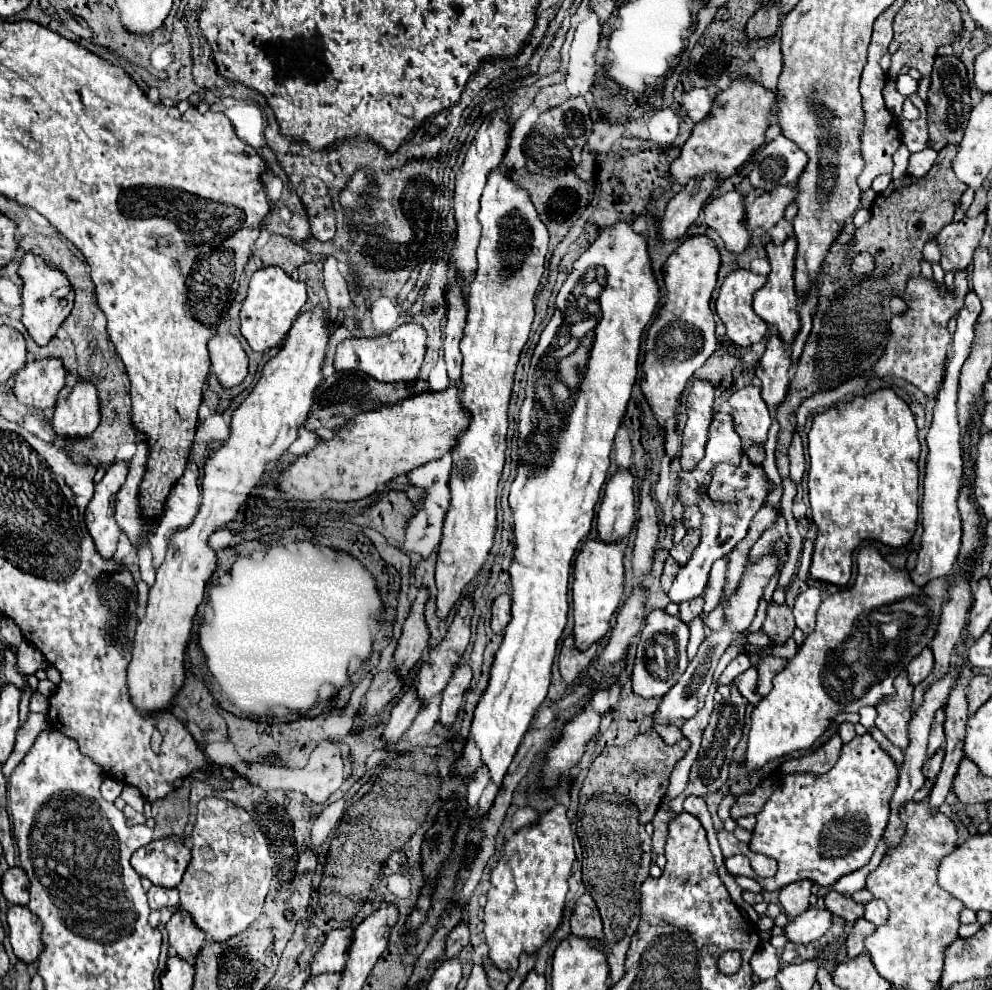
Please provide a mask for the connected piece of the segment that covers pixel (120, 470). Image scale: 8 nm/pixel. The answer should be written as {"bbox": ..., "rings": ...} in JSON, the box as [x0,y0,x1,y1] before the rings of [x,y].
{"bbox":[84,462,126,560],"rings":[[[116,462],[106,468],[104,478],[96,484],[94,498],[86,506],[84,522],[88,534],[92,536],[98,554],[104,560],[110,560],[116,552],[116,542],[120,536],[118,524],[114,522],[114,494],[118,494],[118,486],[126,480],[126,464]]]}

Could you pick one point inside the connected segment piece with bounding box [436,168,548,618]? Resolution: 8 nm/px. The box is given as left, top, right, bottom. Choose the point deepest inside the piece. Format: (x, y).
(512, 251)

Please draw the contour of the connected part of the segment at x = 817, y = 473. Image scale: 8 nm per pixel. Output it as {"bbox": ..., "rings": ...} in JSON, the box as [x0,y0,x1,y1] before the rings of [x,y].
{"bbox":[808,388,920,586],"rings":[[[882,388],[876,390],[872,394],[858,396],[852,402],[846,404],[838,404],[828,408],[826,412],[814,416],[814,424],[812,430],[808,434],[808,452],[810,452],[810,470],[808,470],[808,488],[810,488],[810,504],[812,504],[812,518],[814,524],[818,526],[818,534],[816,534],[816,544],[814,544],[814,552],[812,552],[812,566],[810,566],[810,578],[812,580],[820,580],[826,584],[834,584],[834,586],[846,586],[851,580],[852,555],[854,550],[860,546],[860,542],[864,540],[876,540],[882,542],[886,546],[892,548],[902,548],[908,546],[912,542],[912,536],[916,532],[916,524],[918,524],[918,458],[920,458],[920,442],[916,438],[916,424],[914,424],[914,416],[908,408],[908,404],[898,398],[890,388]]]}

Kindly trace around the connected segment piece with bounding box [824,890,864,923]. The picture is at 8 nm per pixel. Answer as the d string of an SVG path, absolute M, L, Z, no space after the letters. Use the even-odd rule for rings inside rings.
M834 890L824 896L824 904L832 910L832 914L842 917L846 922L854 923L864 915L864 905L854 902L852 898L844 898Z

